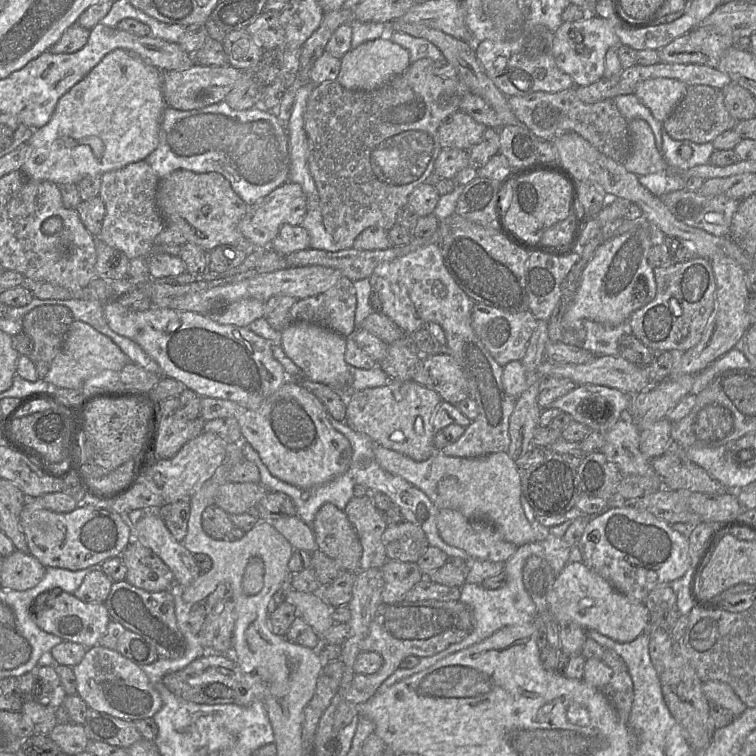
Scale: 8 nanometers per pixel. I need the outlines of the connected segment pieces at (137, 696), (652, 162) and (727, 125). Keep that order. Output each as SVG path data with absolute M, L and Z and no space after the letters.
M100 645L87 648L82 661L73 666L72 670L76 678L77 694L89 708L98 712L136 721L152 718L163 705L160 694L141 667L116 650Z
M643 119L628 120L632 151L624 162L625 168L640 175L667 170L667 164L655 143L650 125Z
M709 85L688 86L685 96L676 106L673 113L663 122L663 128L677 140L690 140L696 143L712 142L725 130L733 129L736 123L724 104L721 89Z

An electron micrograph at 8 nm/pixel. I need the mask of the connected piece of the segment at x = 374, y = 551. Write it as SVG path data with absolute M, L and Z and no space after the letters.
M354 496L346 505L345 513L361 542L363 553L360 570L382 568L388 561L382 536L388 526L369 496Z

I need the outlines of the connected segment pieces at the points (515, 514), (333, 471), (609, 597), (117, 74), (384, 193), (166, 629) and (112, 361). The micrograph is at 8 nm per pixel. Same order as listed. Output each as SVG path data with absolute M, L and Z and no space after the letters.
M374 444L374 454L380 467L398 475L423 491L439 509L457 510L469 520L493 524L503 538L517 548L541 542L550 534L537 521L530 523L521 505L521 479L517 463L507 452L497 452L477 458L446 456L435 452L428 460L417 462L411 458Z
M298 381L284 383L256 409L248 409L229 400L201 397L200 417L205 421L235 418L240 426L242 440L247 441L259 454L269 472L279 480L304 491L333 480L348 471L351 465L353 452L349 440L331 425L322 402Z
M584 562L567 564L558 574L549 594L549 610L558 623L573 622L584 630L595 630L620 643L631 642L647 631L651 615L643 602L616 590Z
M116 49L104 58L59 100L49 122L33 131L27 141L28 157L21 172L33 181L77 184L88 175L106 172L146 159L159 143L159 127L167 107L162 90L163 71L137 55Z
M430 58L419 59L411 63L402 74L374 90L351 90L343 87L337 81L327 81L315 86L309 95L304 111L304 128L308 142L308 166L320 197L324 227L341 250L352 248L358 235L369 227L376 226L387 231L391 230L397 223L398 211L408 204L409 195L418 185L426 182L434 171L435 160L442 150L438 138L438 127L449 115L460 111L460 103L468 90L457 78L443 78L434 74L433 65L434 61Z
M126 580L115 581L104 602L111 620L140 635L153 645L160 659L178 659L187 651L187 640L178 627L175 600L170 591L149 592L131 585Z
M74 320L65 335L62 348L44 377L52 388L80 390L86 380L104 371L119 371L130 362L128 356L109 337L89 324Z

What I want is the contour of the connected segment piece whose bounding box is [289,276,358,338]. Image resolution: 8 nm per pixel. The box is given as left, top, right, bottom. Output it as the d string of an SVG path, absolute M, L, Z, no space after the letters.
M342 276L326 292L298 300L290 308L289 321L317 324L348 338L358 330L355 324L356 308L353 282Z

